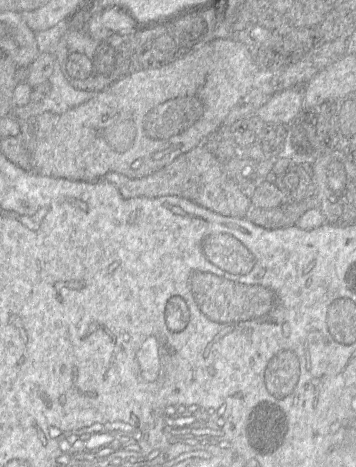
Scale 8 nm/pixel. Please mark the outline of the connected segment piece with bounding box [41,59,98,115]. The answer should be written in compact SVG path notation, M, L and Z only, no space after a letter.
M55 59L55 66L48 82L51 90L41 101L41 113L51 112L61 115L67 110L87 102L97 95L98 92L76 89L67 80L61 71L61 67Z

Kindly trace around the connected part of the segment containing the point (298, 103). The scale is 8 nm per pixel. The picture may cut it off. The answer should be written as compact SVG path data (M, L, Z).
M292 87L281 92L276 92L269 101L256 112L256 117L266 123L289 125L302 110L303 87Z

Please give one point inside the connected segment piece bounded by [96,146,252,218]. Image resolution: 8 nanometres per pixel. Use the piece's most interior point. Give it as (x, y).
(197, 175)

